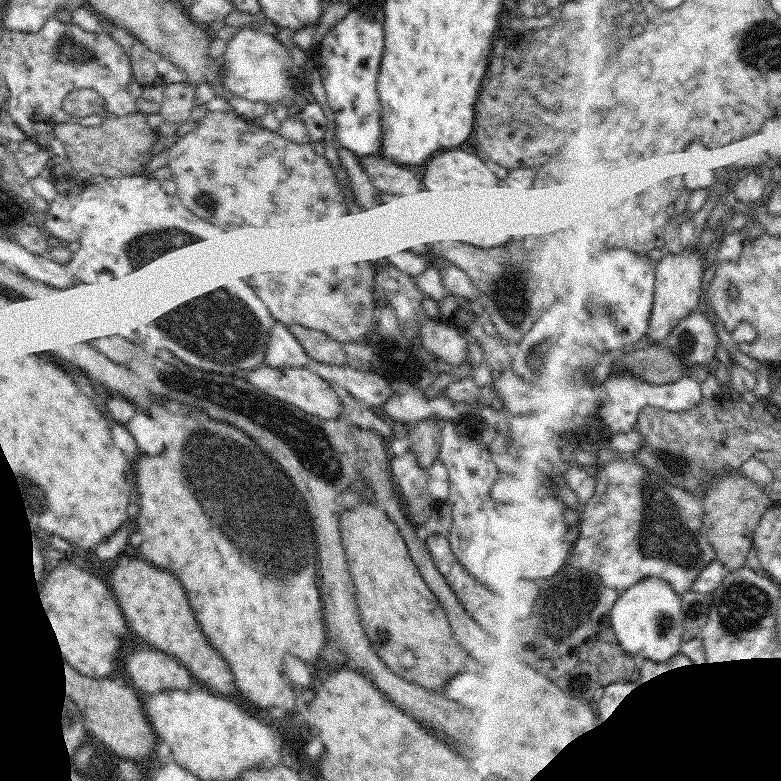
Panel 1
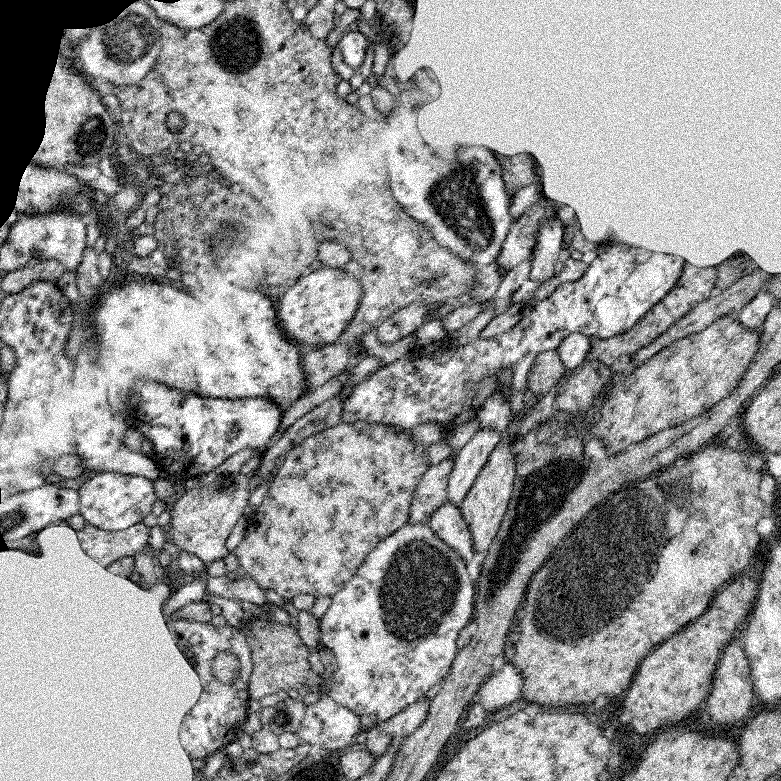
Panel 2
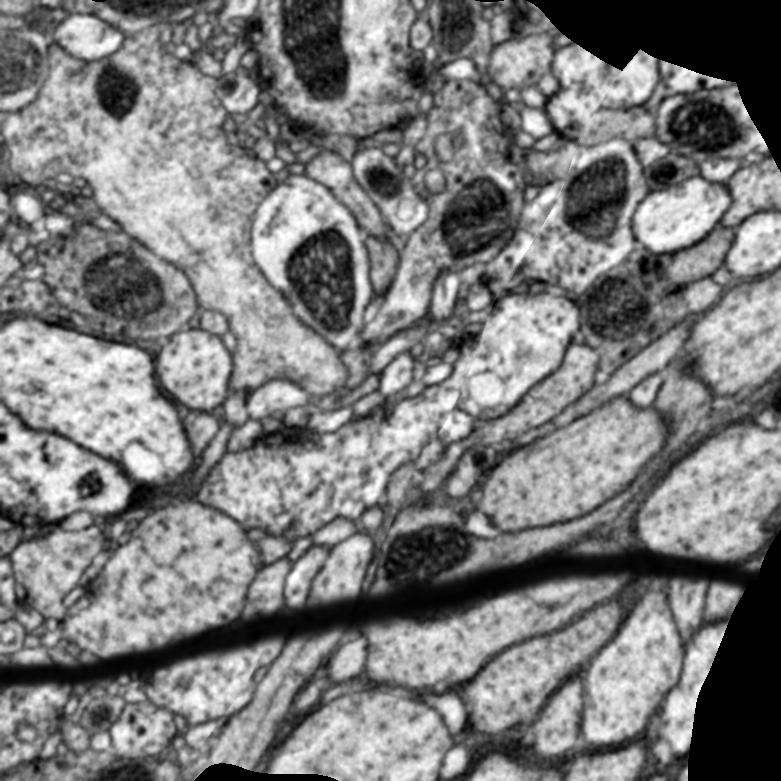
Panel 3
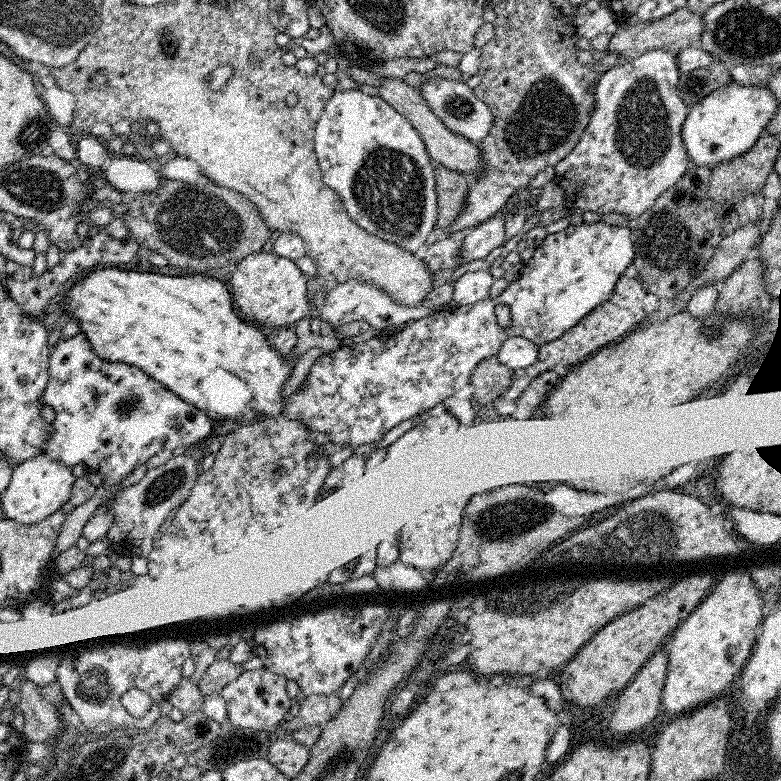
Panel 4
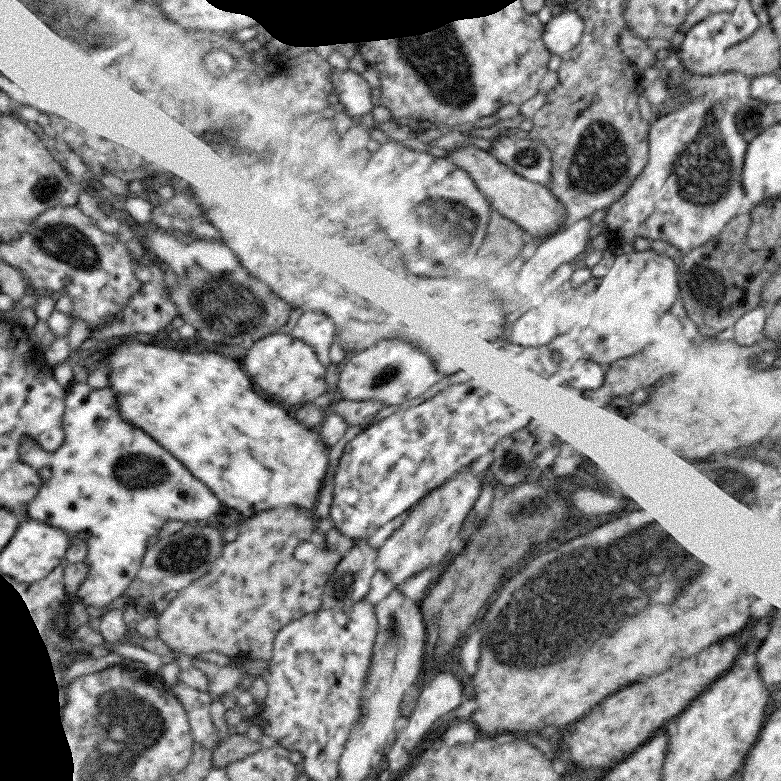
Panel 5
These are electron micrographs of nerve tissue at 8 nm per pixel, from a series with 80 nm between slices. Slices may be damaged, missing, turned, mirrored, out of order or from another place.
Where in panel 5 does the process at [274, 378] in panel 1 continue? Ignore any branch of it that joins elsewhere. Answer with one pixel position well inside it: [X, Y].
[423, 539]

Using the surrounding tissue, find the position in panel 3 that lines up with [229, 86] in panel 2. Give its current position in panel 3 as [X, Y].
[110, 120]

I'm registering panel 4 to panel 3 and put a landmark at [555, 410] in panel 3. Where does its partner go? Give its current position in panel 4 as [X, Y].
[610, 334]

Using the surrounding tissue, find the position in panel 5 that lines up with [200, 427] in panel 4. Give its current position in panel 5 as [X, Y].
[216, 505]

